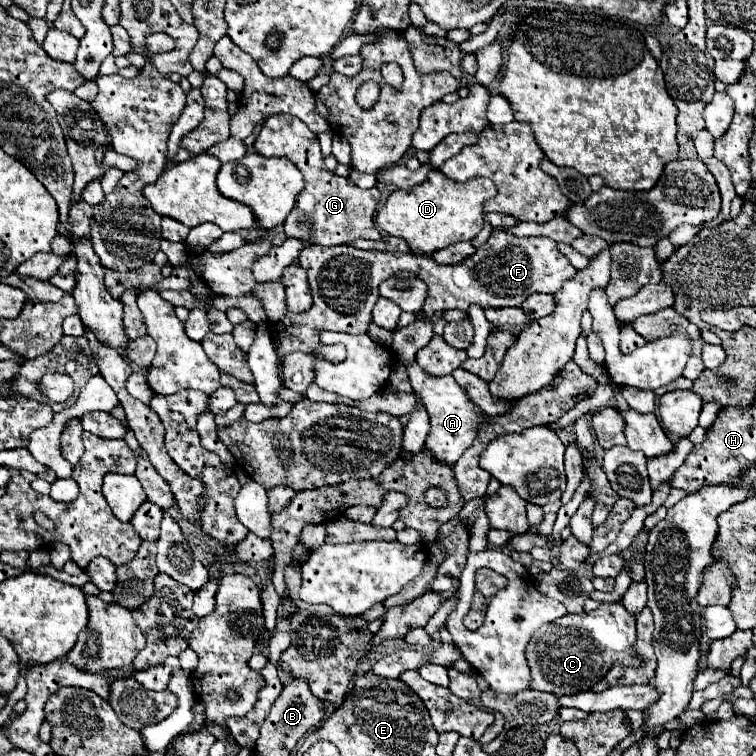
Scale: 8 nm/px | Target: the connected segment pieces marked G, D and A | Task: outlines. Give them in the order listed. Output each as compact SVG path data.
M270 116L256 142L254 148L262 156L284 156L288 158L302 174L304 174L304 190L298 194L292 212L284 222L284 234L288 238L296 238L308 244L320 246L336 246L350 244L358 238L380 240L382 234L374 224L374 210L380 202L378 188L362 190L350 178L336 176L324 166L324 158L320 152L320 142L314 132L308 132L308 126L294 116Z
M430 170L428 178L408 190L396 190L376 216L378 226L390 234L408 242L414 254L434 254L456 242L472 240L484 226L484 202L496 196L496 186L488 178L470 178L466 182L452 182L438 170Z
M412 362L406 368L406 372L414 392L420 396L430 416L430 432L428 432L424 448L432 452L432 458L436 462L454 466L456 460L464 454L464 450L476 438L476 424L480 424L484 414L476 410L476 406L468 400L468 396L464 396L464 390L456 384L456 380L452 380L452 376L430 376L428 372L420 370L416 362Z

